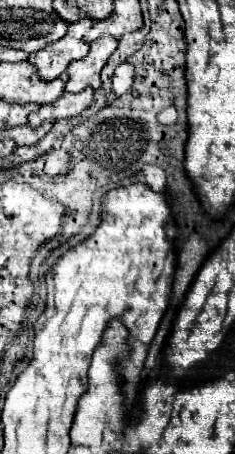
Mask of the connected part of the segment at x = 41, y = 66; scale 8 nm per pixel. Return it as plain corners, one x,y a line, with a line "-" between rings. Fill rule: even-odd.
81,19
79,23
69,27
63,39
53,41
41,51
29,55
29,63
33,63
33,67
37,69
43,81
51,81
53,77
59,77
71,61
77,61
89,53
89,45
83,41
89,27
91,27
91,21

